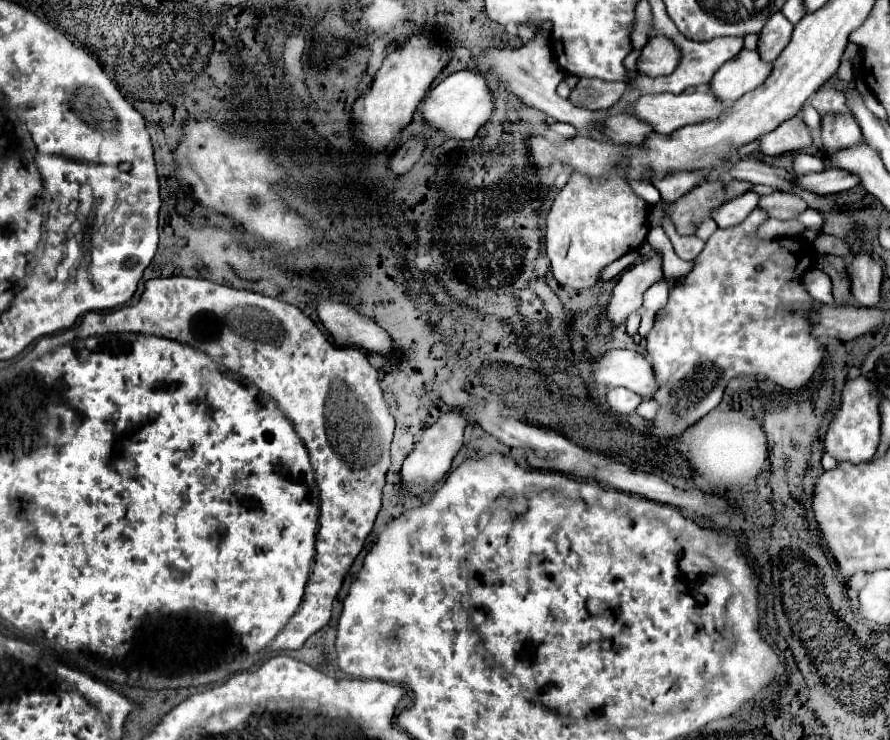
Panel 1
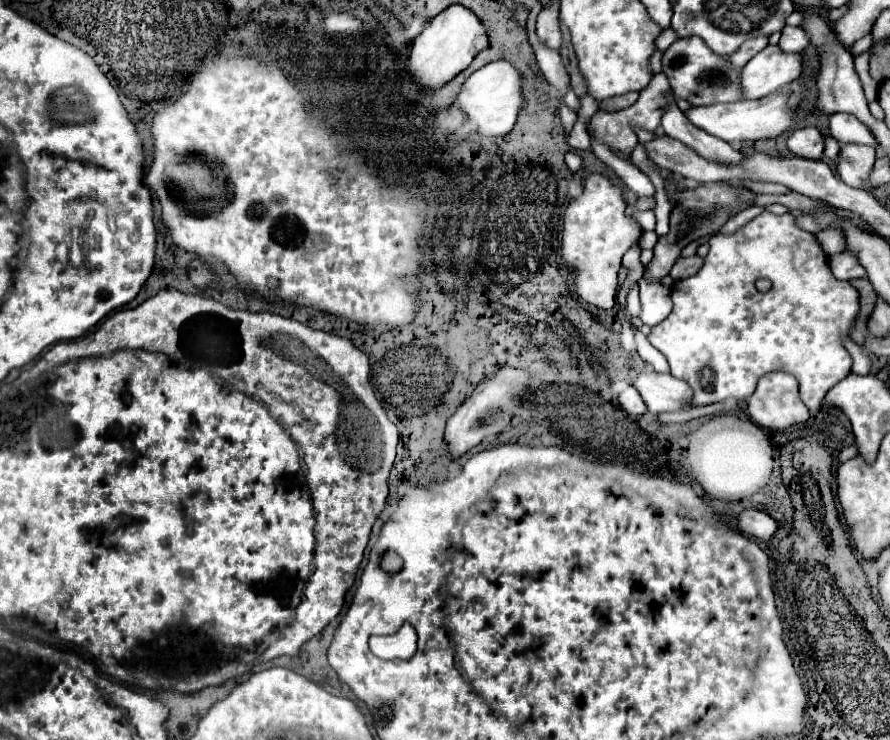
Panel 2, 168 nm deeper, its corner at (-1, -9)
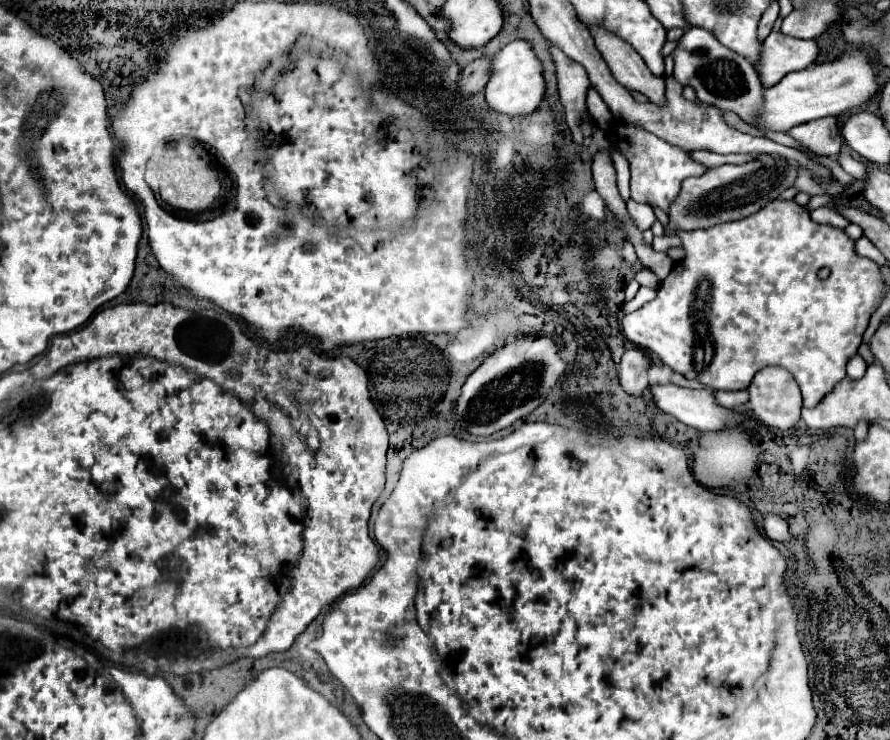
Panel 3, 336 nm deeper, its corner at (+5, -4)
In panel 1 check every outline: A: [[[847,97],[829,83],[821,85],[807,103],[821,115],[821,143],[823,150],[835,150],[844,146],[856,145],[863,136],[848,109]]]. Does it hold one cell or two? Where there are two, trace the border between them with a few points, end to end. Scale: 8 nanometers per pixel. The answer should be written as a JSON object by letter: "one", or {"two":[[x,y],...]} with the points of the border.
{"A":{"two":[[850,113],[828,112],[821,116]]}}

